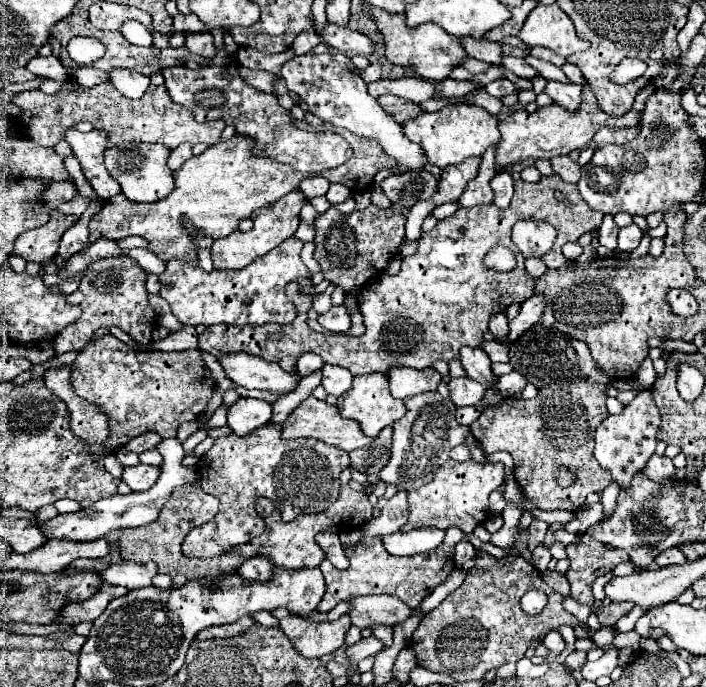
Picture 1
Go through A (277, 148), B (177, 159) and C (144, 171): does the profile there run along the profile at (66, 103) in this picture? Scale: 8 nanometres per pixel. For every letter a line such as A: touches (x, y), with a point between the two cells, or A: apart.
A: touches (190, 110)
B: touches (181, 143)
C: touches (141, 141)

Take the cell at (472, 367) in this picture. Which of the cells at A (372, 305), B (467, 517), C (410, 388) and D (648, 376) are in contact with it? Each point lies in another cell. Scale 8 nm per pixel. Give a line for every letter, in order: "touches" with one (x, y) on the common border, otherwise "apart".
A: touches (467, 346)
B: apart
C: apart
D: apart

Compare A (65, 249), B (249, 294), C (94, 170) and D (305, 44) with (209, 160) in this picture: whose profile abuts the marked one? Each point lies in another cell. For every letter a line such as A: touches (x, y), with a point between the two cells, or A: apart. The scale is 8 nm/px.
A: touches (89, 223)
B: touches (181, 258)
C: touches (112, 196)
D: apart

